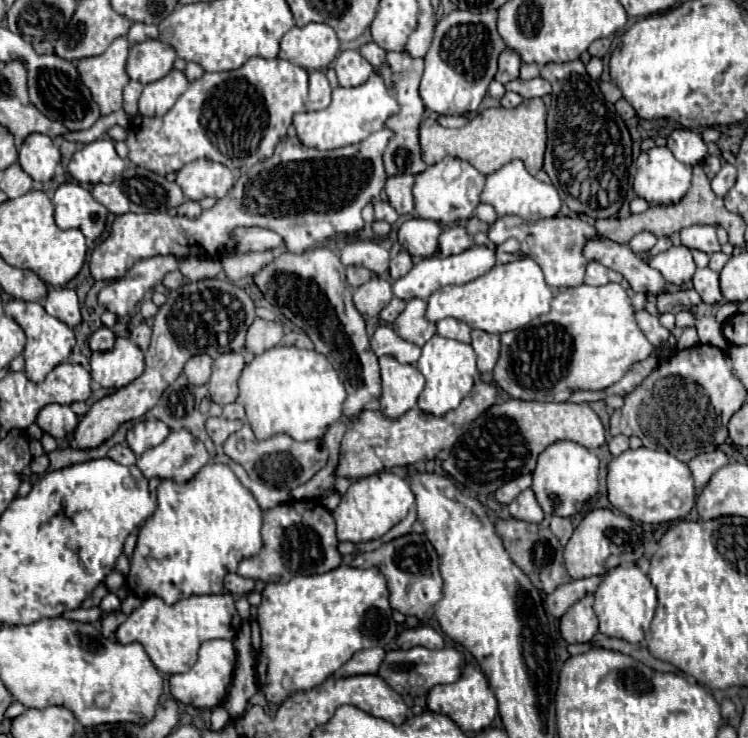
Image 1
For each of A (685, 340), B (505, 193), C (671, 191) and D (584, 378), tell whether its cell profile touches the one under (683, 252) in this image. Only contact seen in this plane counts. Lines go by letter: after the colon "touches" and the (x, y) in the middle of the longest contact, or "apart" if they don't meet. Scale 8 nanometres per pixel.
A: apart
B: apart
C: apart
D: apart

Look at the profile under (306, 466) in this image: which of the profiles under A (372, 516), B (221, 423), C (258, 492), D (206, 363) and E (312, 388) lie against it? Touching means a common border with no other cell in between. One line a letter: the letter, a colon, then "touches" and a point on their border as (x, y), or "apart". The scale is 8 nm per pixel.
A: apart
B: touches (231, 434)
C: touches (248, 474)
D: apart
E: touches (277, 434)

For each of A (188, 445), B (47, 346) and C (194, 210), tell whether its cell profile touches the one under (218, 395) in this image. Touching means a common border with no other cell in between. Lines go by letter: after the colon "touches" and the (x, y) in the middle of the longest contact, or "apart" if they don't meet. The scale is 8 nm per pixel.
A: apart
B: apart
C: apart

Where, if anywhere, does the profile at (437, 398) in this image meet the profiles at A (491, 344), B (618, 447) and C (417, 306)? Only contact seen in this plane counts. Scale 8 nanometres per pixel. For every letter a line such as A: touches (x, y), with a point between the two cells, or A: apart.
A: touches (475, 358)
B: apart
C: touches (428, 340)

